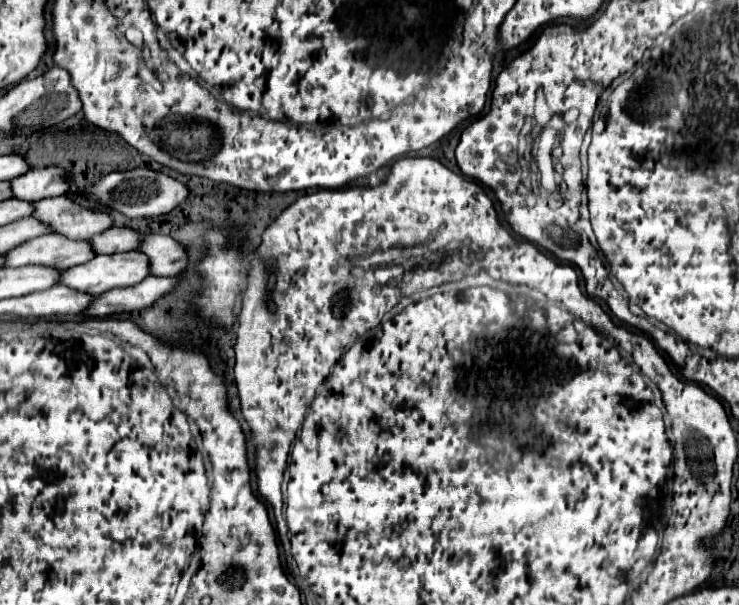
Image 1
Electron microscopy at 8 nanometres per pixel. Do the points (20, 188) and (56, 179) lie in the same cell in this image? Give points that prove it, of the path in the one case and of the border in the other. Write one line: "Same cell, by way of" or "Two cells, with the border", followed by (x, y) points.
Same cell, by way of (47, 193)

